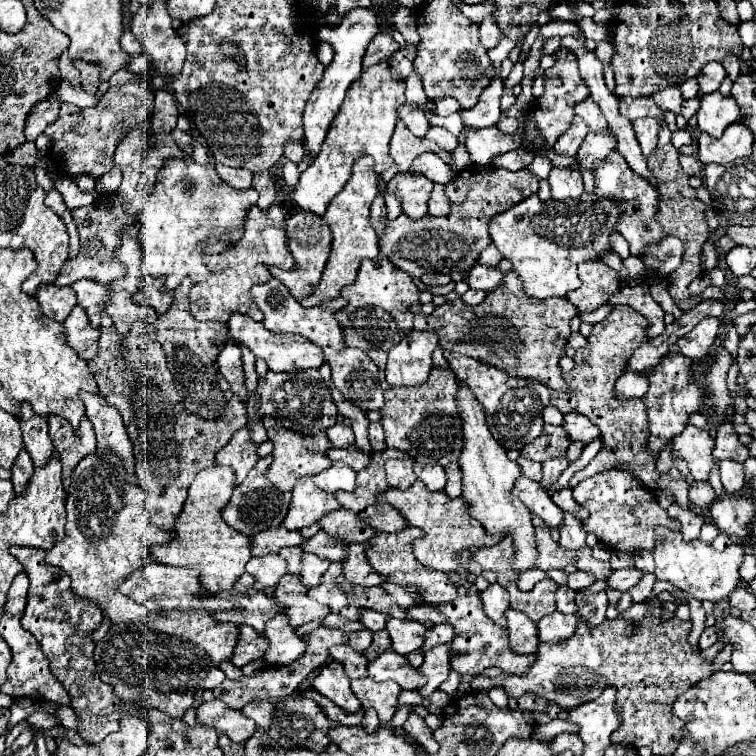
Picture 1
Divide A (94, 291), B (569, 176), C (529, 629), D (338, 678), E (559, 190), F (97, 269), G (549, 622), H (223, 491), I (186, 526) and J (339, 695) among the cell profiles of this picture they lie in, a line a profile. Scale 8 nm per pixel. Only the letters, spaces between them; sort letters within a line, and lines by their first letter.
A
B E
C
D J
F
G
H I

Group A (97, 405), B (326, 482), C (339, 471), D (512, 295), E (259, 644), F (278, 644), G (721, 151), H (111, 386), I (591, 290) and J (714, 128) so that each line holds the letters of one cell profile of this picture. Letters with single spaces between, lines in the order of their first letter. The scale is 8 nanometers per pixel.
A
B C
D
E
F
G
H
I
J

